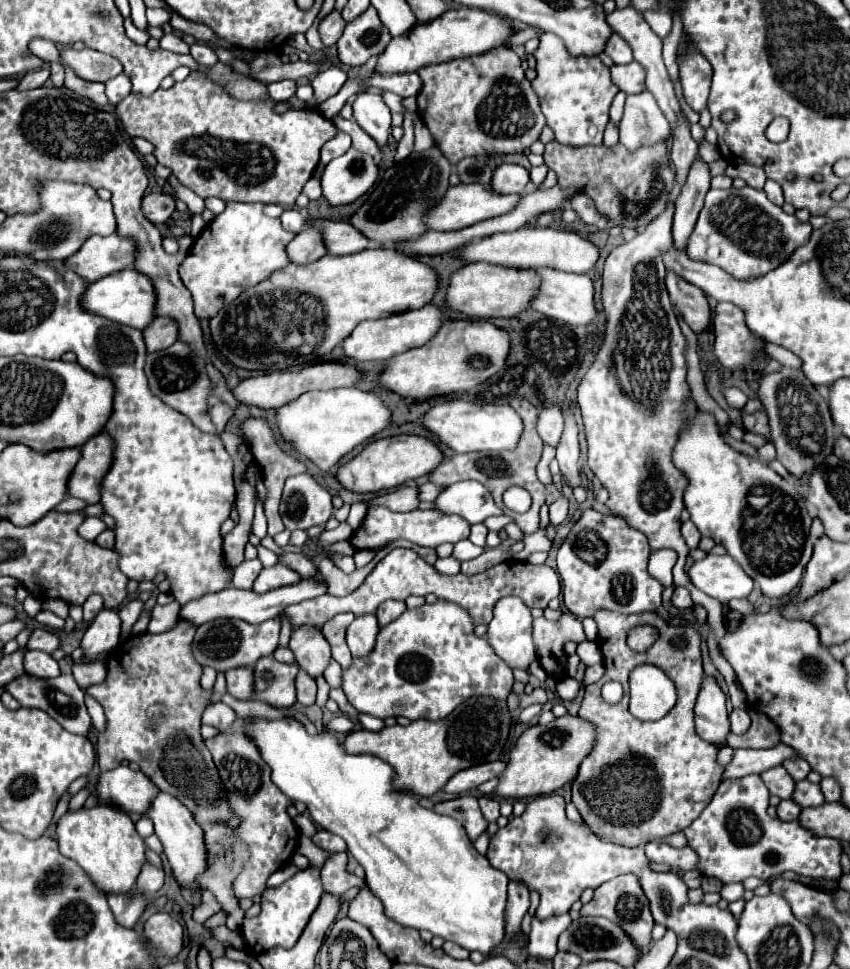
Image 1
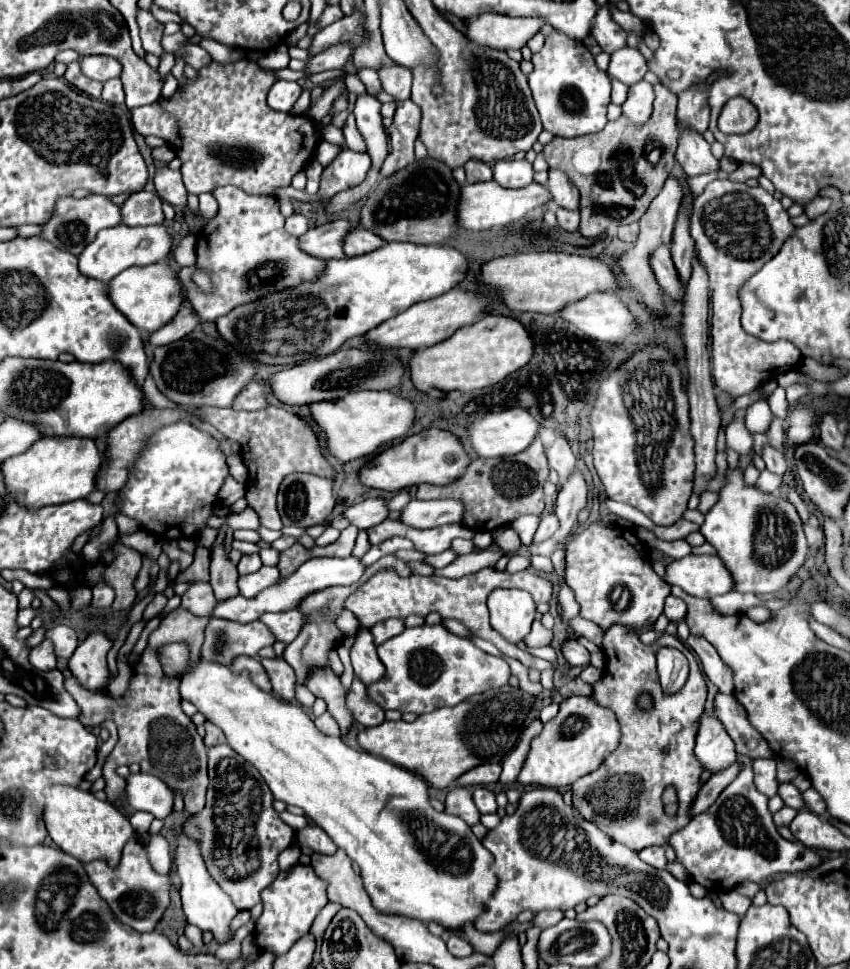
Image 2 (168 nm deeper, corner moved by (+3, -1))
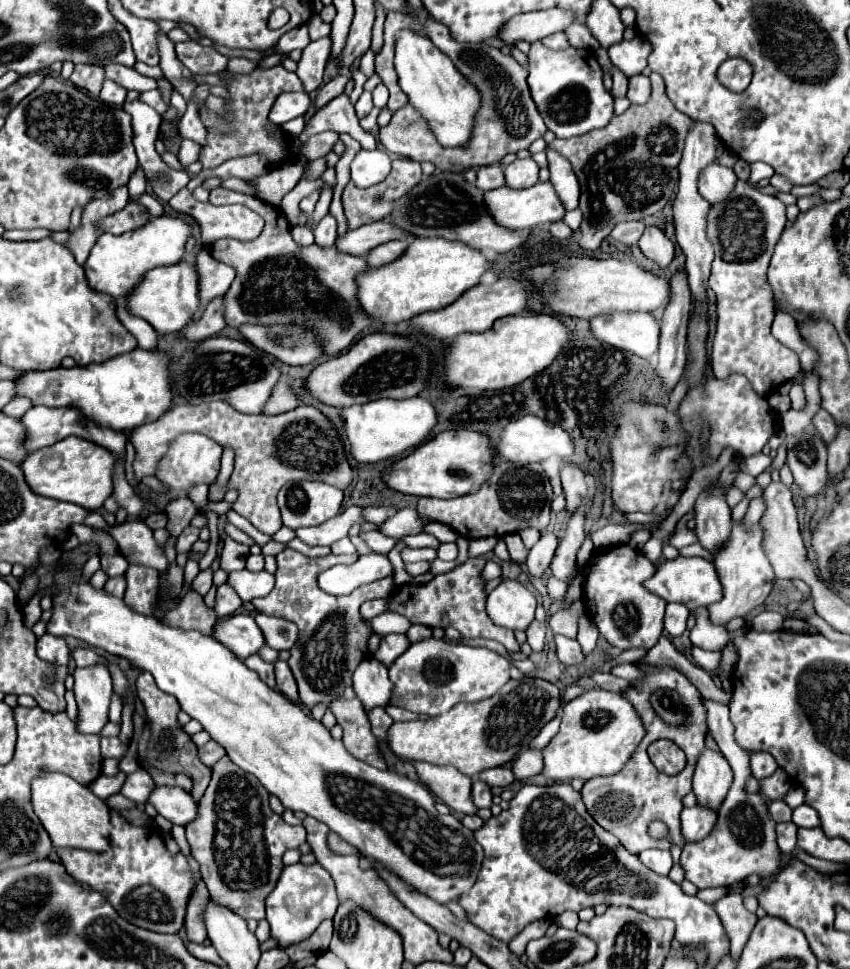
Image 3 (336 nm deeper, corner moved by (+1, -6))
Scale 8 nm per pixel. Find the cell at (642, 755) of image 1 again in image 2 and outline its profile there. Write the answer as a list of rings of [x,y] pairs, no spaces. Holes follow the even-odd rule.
[[[611,626],[603,634],[603,656],[605,674],[593,684],[591,698],[617,714],[621,724],[621,742],[603,766],[591,774],[573,782],[573,808],[593,822],[609,838],[625,844],[627,848],[639,852],[647,846],[665,846],[673,830],[679,830],[691,822],[691,802],[695,802],[701,788],[703,768],[695,757],[695,732],[699,716],[703,714],[707,686],[699,670],[693,652],[671,634],[663,634],[655,644],[645,646],[635,630],[629,626]],[[663,646],[679,648],[689,660],[689,682],[675,694],[665,694],[659,684],[659,674],[655,666],[657,650]],[[639,692],[649,692],[653,696],[653,710],[637,710],[635,698]],[[667,786],[677,788],[679,812],[675,818],[663,812],[663,790]]]

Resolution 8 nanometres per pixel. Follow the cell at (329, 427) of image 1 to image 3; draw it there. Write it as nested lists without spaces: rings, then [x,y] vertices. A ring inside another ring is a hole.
[[[425,397],[415,399],[377,399],[365,405],[343,409],[345,433],[351,443],[351,453],[359,463],[377,463],[403,455],[407,449],[419,447],[431,429],[437,425],[437,411]]]

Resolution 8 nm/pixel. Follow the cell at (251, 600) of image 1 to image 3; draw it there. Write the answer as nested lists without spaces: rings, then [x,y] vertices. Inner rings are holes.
[[[361,555],[353,565],[335,565],[319,575],[319,587],[329,595],[349,595],[363,583],[371,583],[393,575],[393,565],[387,555]]]

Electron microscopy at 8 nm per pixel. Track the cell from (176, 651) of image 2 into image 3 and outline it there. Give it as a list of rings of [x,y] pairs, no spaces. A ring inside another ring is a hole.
[[[73,563],[55,569],[53,587],[53,615],[47,623],[47,633],[59,637],[71,635],[89,643],[91,647],[125,657],[141,671],[149,671],[159,689],[173,695],[179,701],[181,711],[199,721],[211,739],[225,747],[229,759],[243,771],[255,775],[269,793],[281,799],[285,809],[305,811],[309,817],[325,823],[341,839],[355,845],[365,857],[383,863],[405,883],[411,883],[417,891],[437,899],[443,905],[451,899],[457,901],[469,887],[469,881],[477,879],[483,849],[475,841],[473,831],[463,827],[463,823],[453,815],[439,815],[433,795],[419,781],[411,781],[409,777],[393,771],[381,771],[369,763],[363,763],[361,759],[355,759],[345,749],[343,741],[335,741],[331,737],[329,729],[321,721],[315,721],[297,703],[267,687],[255,671],[245,667],[245,663],[215,637],[203,635],[195,629],[183,631],[179,627],[161,623],[157,617],[147,617],[133,611],[123,599],[107,595],[105,589],[95,589],[83,571],[73,567]]]

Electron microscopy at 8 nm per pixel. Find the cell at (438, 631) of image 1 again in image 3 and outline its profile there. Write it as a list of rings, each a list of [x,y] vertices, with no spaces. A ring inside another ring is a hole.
[[[433,637],[423,639],[411,643],[411,647],[389,667],[389,679],[395,685],[391,703],[417,715],[441,715],[461,701],[475,703],[495,695],[509,681],[509,667],[511,663],[503,655],[487,647],[447,643]]]

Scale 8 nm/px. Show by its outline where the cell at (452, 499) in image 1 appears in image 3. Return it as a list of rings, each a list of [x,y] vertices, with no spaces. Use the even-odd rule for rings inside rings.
[[[401,509],[393,517],[389,517],[385,523],[381,523],[377,527],[377,531],[381,531],[387,537],[401,539],[401,537],[407,537],[407,535],[419,533],[425,523],[427,521],[419,519],[419,513],[415,509]]]

